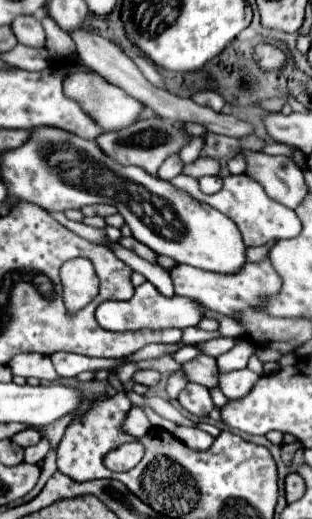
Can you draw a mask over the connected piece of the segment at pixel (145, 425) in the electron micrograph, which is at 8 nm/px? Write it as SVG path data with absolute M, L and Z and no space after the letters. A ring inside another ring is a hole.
M132 406L132 410L128 412L128 418L126 418L126 422L124 422L124 428L126 428L126 432L130 432L132 436L140 438L140 436L144 436L144 434L148 432L150 422L148 422L146 414L144 414L138 406Z

